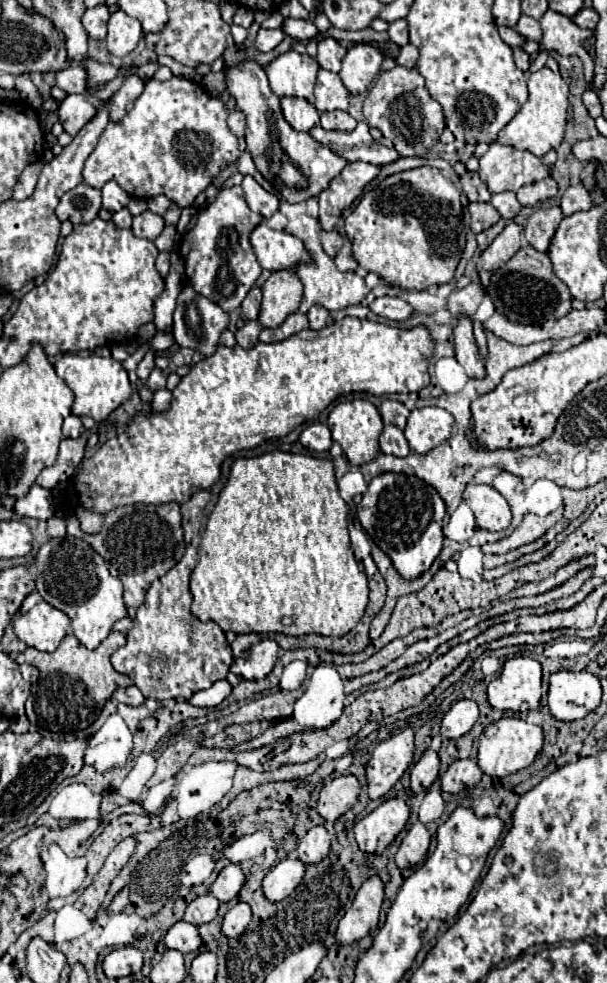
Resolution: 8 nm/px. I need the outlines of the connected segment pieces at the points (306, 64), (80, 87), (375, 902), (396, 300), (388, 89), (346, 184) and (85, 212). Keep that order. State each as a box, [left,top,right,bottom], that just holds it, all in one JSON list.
[[266,49,318,101],[56,67,86,93],[336,875,384,945],[368,297,414,321],[364,65,444,157],[320,161,380,231],[56,183,102,225]]

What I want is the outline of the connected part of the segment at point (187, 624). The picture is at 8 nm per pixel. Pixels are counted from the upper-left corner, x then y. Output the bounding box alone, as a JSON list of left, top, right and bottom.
[112,545,232,701]

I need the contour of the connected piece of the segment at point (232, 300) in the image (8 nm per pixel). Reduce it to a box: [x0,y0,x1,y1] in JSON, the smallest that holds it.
[180,185,262,313]

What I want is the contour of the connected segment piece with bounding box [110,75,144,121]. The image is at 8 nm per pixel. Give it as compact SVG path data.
M130 77L116 93L114 93L114 101L110 107L110 121L120 121L134 105L134 101L140 97L144 89L144 81L140 77Z

